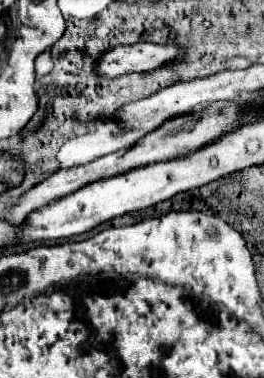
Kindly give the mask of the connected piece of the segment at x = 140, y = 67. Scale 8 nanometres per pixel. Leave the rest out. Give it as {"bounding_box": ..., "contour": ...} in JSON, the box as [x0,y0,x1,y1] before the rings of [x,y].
{"bounding_box":[96,43,182,79],"contour":[[[154,43],[116,45],[100,55],[96,63],[96,75],[114,79],[128,73],[152,71],[162,67],[166,61],[176,59],[180,53],[182,49],[176,45],[154,45]]]}

